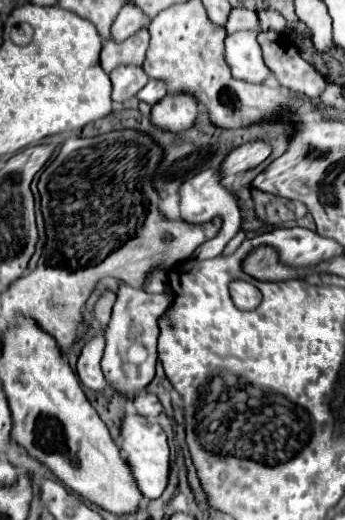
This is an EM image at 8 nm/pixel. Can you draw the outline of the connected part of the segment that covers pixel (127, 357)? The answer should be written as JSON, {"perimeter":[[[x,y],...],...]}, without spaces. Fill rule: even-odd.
{"perimeter":[[[121,283],[117,292],[116,304],[112,308],[110,324],[104,330],[106,338],[106,366],[102,366],[106,380],[128,398],[140,388],[146,388],[154,378],[154,366],[158,360],[156,340],[158,340],[158,318],[171,303],[165,294],[149,294],[142,289],[132,288]]]}

